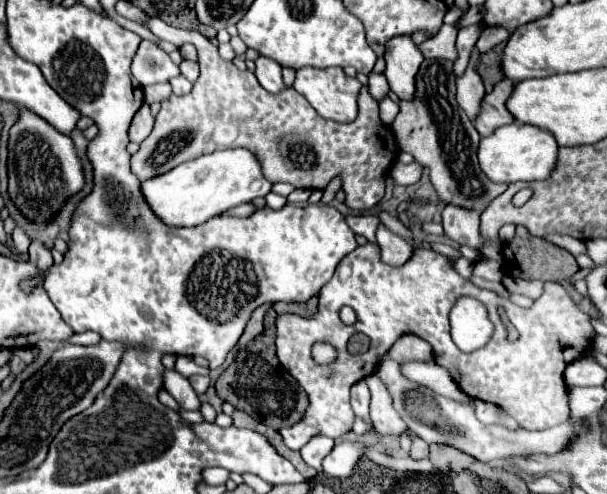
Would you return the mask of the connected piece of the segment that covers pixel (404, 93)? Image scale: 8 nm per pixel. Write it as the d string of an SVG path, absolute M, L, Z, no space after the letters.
M394 36L386 42L386 70L384 76L388 80L390 90L400 100L412 100L416 94L416 74L422 64L422 54L416 46L412 46L410 36Z

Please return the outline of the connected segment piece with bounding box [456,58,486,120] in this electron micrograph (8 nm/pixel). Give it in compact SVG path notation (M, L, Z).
M474 58L468 64L468 70L456 80L456 88L458 88L456 100L458 100L460 108L464 108L464 112L470 116L470 120L474 120L474 116L478 114L480 100L486 94L484 86L482 86L482 80L476 72L476 60Z

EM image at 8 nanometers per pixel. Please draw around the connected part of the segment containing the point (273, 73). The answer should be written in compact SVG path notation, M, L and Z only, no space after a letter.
M260 56L256 60L256 78L260 82L260 86L272 94L280 94L282 90L286 90L288 86L282 80L282 66L266 56Z

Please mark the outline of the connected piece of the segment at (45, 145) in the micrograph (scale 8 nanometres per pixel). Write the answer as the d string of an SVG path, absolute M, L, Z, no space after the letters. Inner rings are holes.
M18 106L18 118L8 138L8 194L16 208L30 222L46 226L84 184L84 166L72 138L60 134L38 114Z

